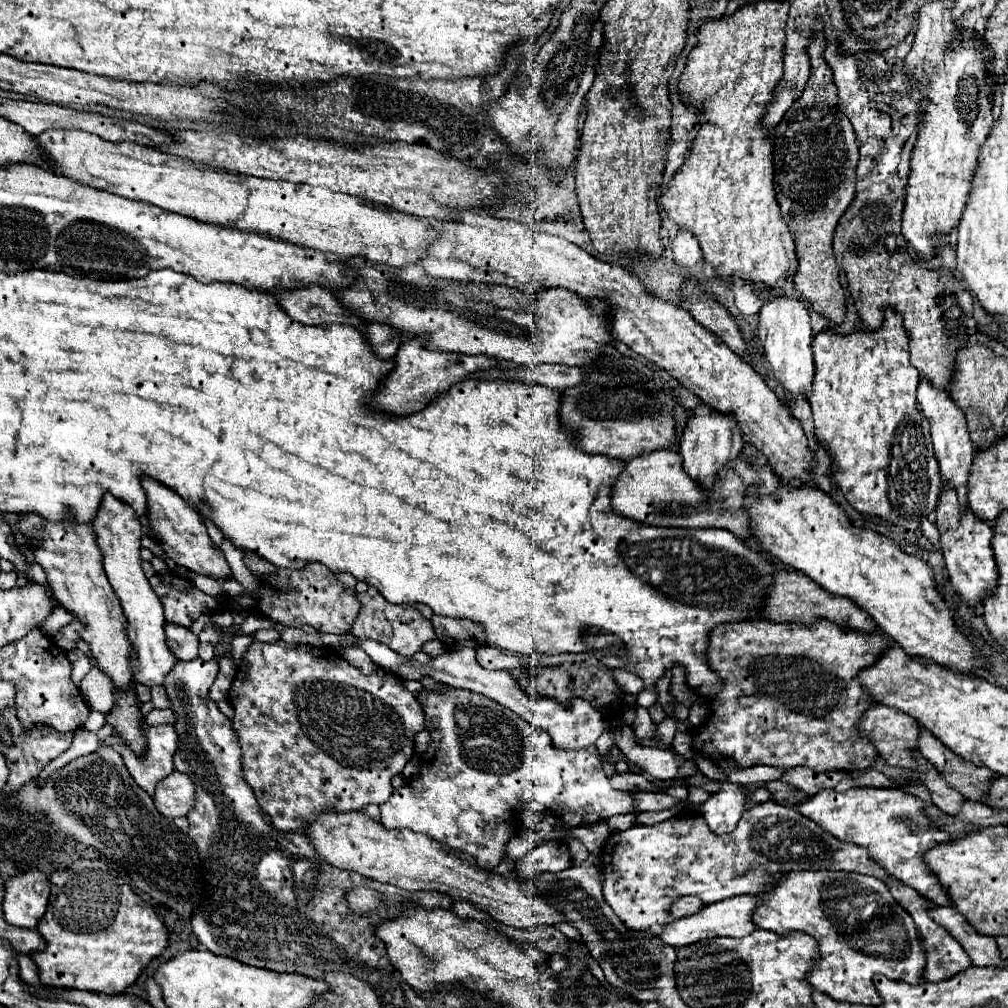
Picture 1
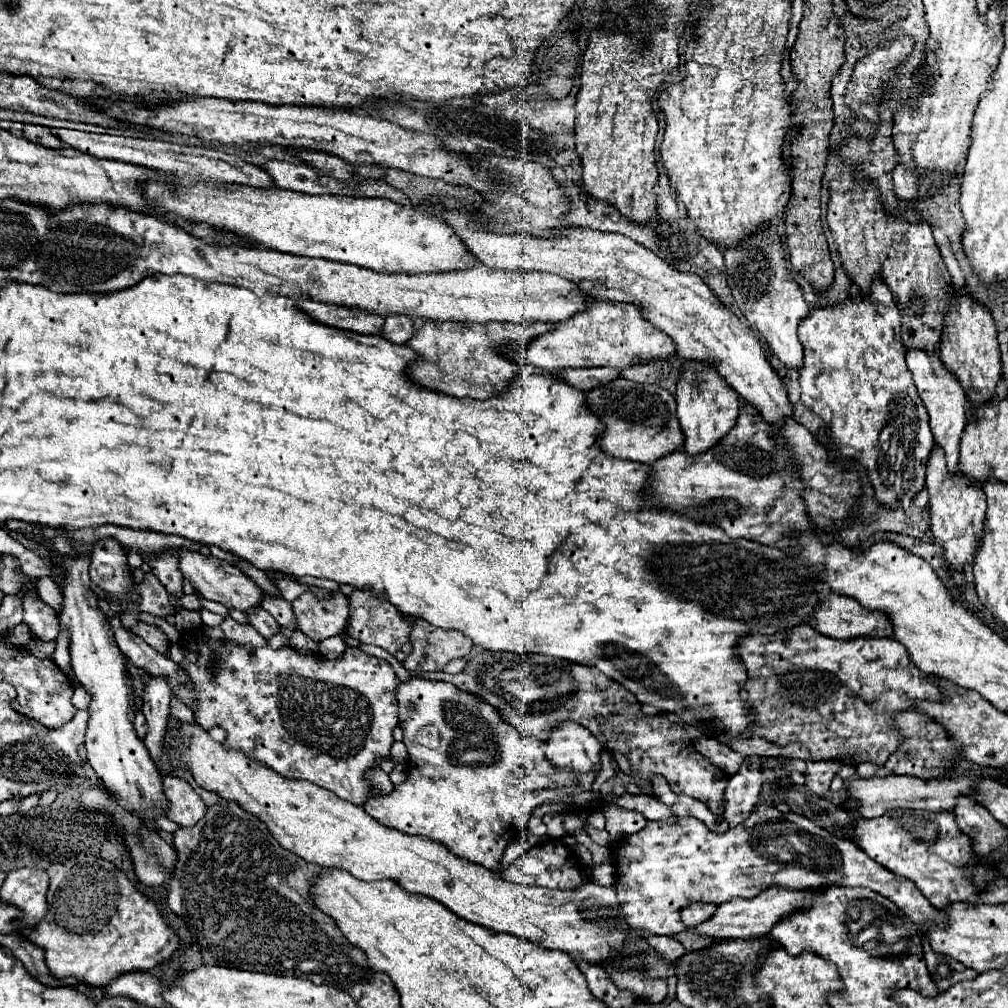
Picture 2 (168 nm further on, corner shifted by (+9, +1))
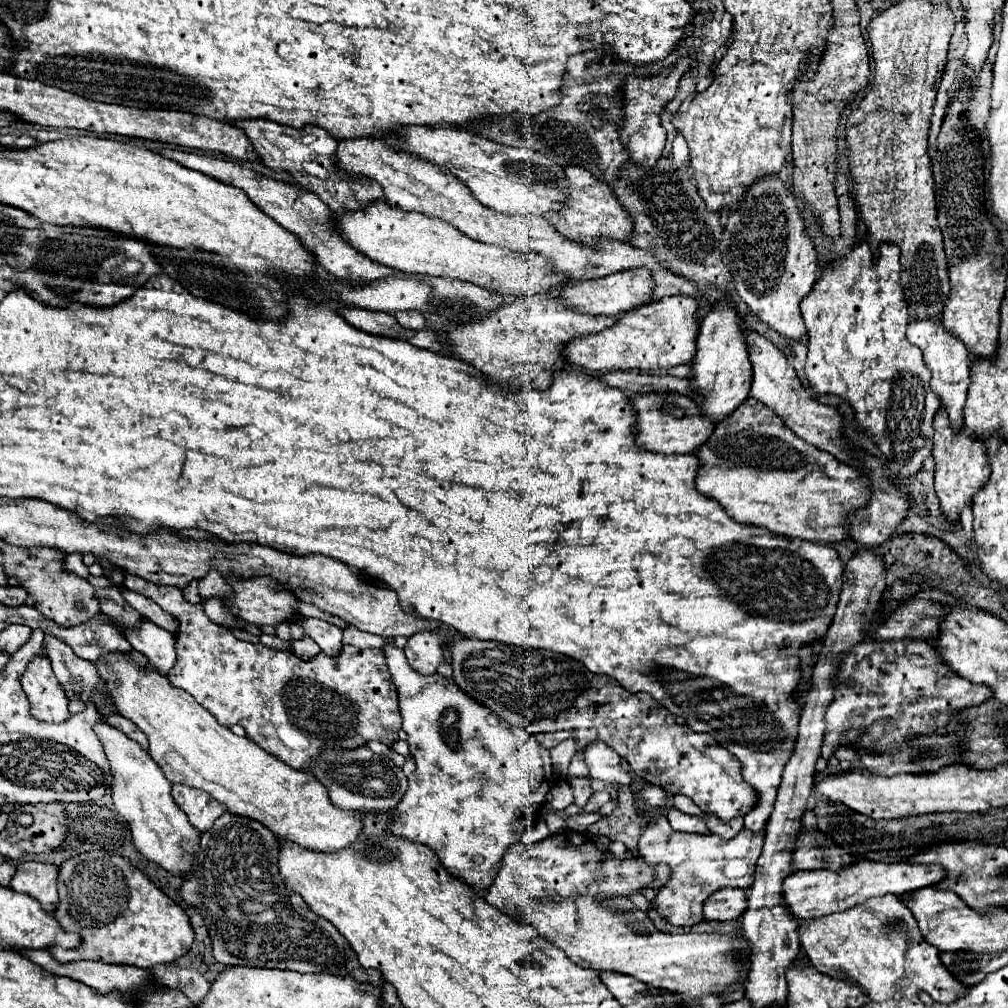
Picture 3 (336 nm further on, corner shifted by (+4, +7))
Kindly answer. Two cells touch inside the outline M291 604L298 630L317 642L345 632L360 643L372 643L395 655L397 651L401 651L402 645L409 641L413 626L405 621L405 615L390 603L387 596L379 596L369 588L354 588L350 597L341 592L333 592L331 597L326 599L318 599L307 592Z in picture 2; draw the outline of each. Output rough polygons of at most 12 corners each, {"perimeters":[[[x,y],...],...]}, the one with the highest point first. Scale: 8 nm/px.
{"perimeters":[[[354,588],[345,633],[390,654],[413,624],[387,596]],[[307,592],[291,604],[298,630],[313,641],[345,632],[348,596]]]}

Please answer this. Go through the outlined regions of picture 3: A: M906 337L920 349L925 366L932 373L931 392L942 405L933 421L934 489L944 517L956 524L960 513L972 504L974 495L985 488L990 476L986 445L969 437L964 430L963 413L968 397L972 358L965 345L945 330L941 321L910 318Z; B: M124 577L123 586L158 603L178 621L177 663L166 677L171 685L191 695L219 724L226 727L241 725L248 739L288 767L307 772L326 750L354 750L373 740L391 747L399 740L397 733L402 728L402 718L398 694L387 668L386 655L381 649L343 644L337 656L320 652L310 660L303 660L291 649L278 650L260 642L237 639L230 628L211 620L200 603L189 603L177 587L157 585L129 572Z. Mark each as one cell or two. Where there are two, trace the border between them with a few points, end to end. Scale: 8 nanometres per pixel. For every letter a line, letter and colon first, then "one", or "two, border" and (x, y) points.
A: two, border (942, 407), (951, 428), (955, 432), (963, 430)
B: one

